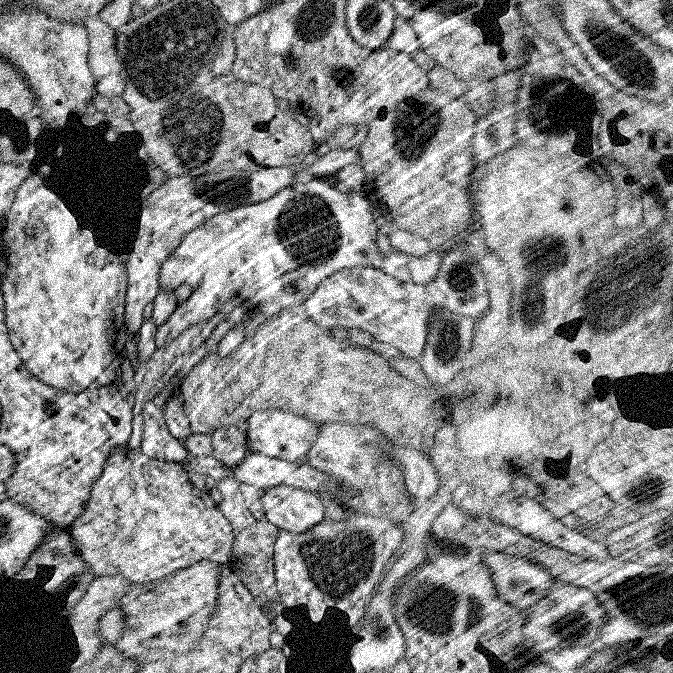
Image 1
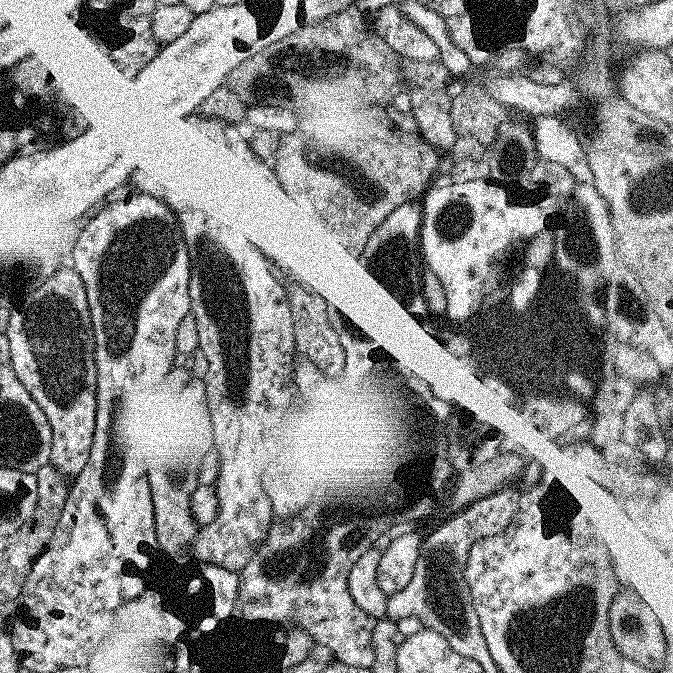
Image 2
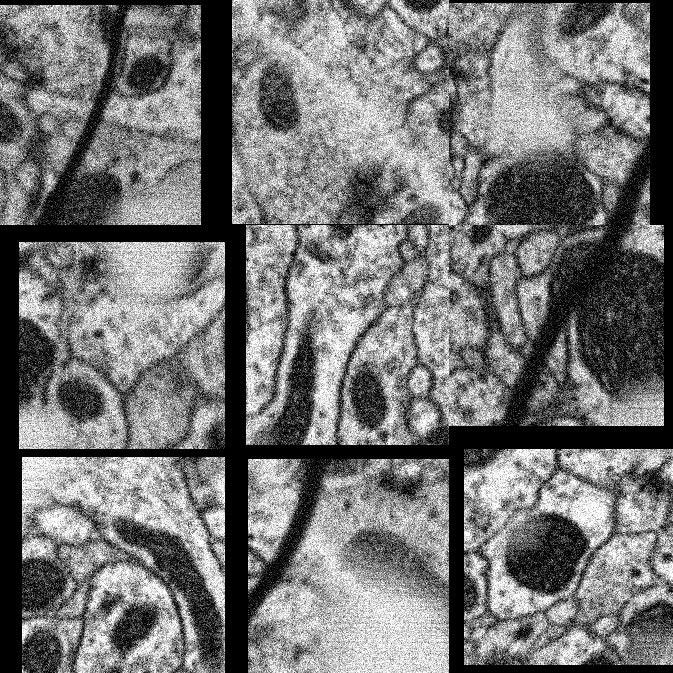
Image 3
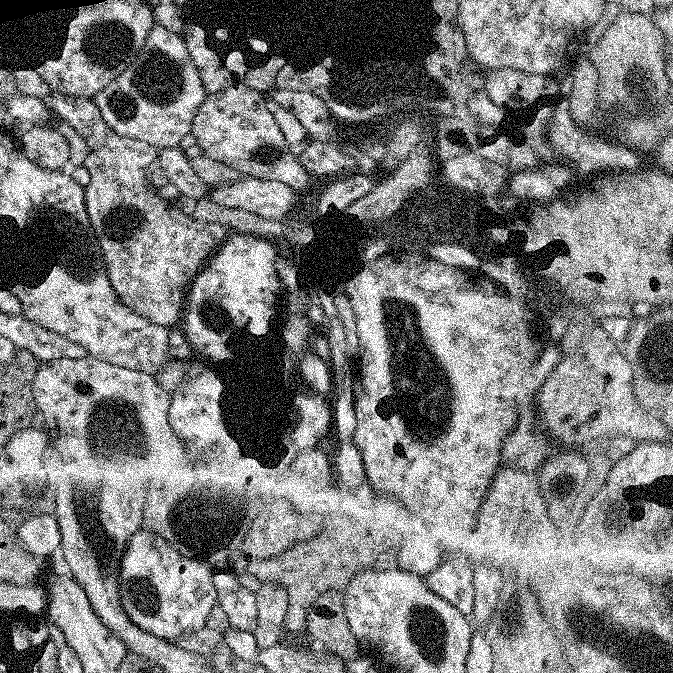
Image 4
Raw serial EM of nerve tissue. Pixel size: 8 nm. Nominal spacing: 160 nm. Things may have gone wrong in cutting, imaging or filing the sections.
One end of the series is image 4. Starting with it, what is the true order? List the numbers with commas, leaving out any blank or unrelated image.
4, 2, 3, 1

